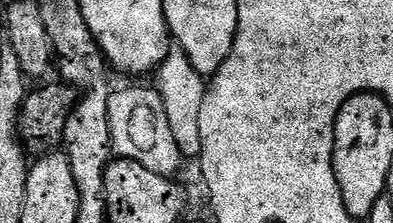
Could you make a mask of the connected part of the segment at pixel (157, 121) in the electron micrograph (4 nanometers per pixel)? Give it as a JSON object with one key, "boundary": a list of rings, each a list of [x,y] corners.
{"boundary":[[[155,87],[113,91],[110,98],[110,138],[112,151],[119,159],[138,162],[138,166],[146,166],[146,170],[154,170],[154,174],[169,178],[177,175],[175,172],[180,168],[182,157],[166,118],[166,106]]]}

